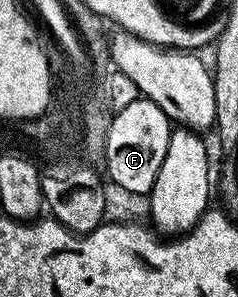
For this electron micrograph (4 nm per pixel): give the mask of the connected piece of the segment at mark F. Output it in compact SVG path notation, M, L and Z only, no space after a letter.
M140 97L133 105L114 112L107 143L106 178L111 178L121 190L131 195L150 196L153 181L157 181L157 169L161 169L161 161L165 161L172 130L173 124L167 114L151 99Z

